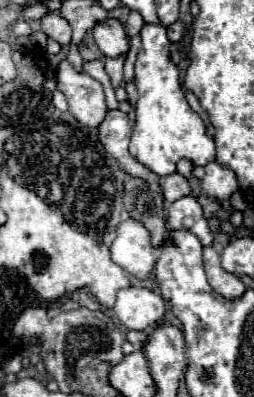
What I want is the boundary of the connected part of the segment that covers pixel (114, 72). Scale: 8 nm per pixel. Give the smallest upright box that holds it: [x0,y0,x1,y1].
[105,57,125,89]

